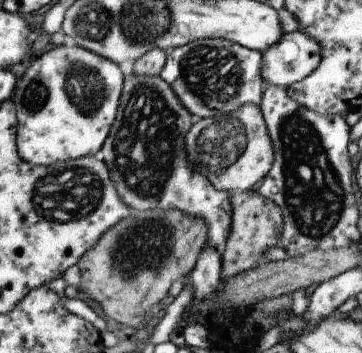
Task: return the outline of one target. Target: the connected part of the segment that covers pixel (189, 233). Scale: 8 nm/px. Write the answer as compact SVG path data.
M134 210L129 217L108 229L94 248L88 249L75 264L81 276L79 289L98 303L102 315L126 325L127 329L135 330L138 324L148 318L152 305L165 297L171 283L188 275L193 269L203 247L206 231L201 220L184 216L177 210Z

